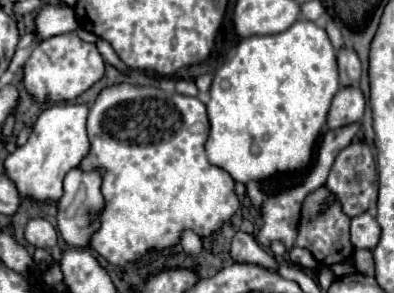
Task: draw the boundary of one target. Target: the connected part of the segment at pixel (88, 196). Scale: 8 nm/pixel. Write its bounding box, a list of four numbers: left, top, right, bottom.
[58,168,104,248]

